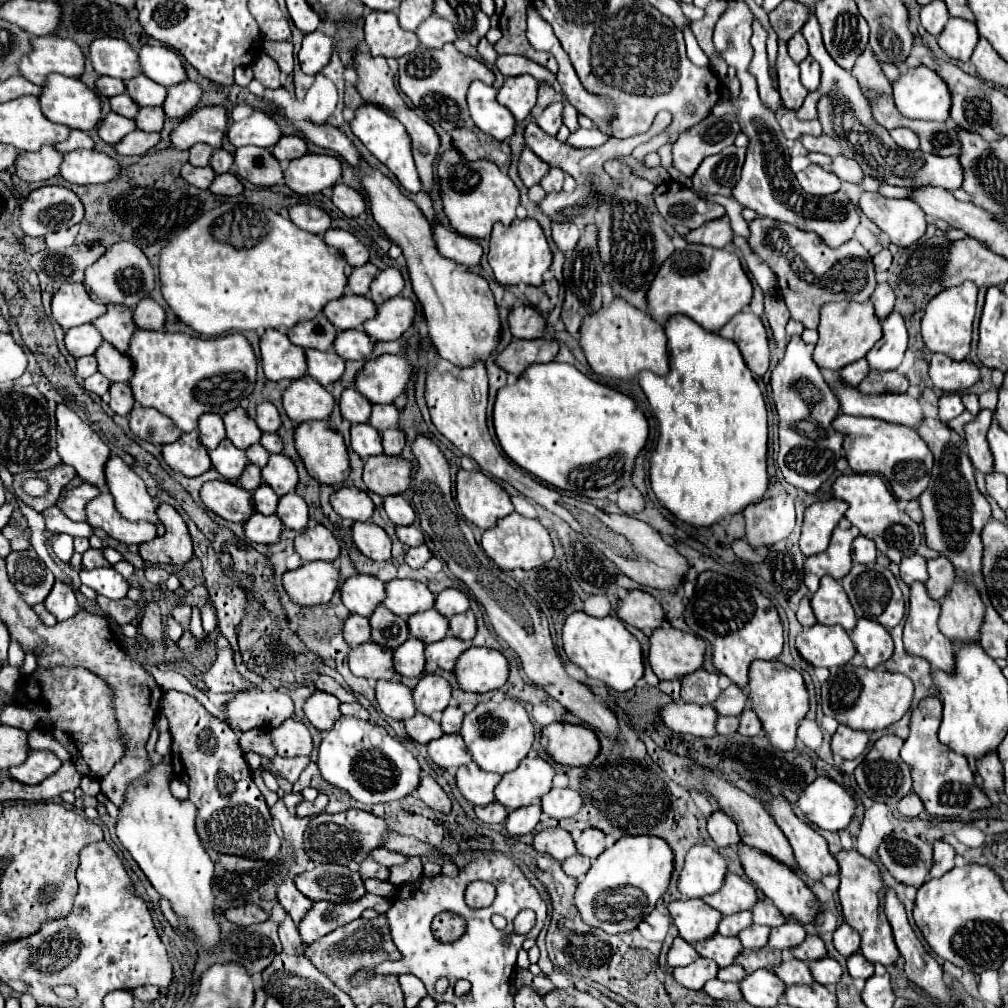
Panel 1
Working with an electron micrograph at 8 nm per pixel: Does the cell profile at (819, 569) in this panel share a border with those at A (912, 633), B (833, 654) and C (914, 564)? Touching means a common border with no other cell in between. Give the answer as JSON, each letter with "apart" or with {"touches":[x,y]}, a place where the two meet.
{"A":"apart","B":"apart","C":"apart"}

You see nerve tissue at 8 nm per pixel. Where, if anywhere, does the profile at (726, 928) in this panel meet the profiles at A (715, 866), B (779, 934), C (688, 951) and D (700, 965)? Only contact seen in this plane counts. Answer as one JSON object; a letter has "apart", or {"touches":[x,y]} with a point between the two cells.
{"A":"apart","B":"apart","C":"apart","D":"apart"}

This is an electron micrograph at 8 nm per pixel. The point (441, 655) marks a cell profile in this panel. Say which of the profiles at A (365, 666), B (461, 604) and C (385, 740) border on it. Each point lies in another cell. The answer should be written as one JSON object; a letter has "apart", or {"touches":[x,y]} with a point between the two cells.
{"A":"apart","B":"apart","C":"apart"}

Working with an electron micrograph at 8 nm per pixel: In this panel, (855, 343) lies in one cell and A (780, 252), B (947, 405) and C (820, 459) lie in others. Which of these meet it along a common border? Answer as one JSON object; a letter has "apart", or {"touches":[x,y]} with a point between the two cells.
{"A":{"touches":[837,301]},"B":"apart","C":{"touches":[814,361]}}

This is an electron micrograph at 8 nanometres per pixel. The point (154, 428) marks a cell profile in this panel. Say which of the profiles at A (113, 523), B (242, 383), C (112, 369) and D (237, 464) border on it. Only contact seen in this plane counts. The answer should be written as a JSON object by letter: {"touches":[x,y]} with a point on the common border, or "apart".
{"A":"apart","B":{"touches":[163,413]},"C":"apart","D":"apart"}

